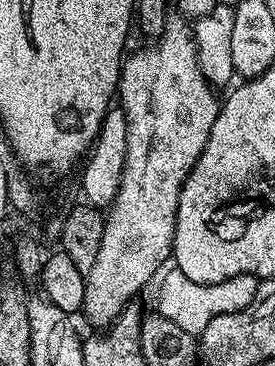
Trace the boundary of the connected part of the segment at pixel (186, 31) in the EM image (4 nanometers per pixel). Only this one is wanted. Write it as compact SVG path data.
M172 21L158 38L154 39L150 44L147 44L144 50L139 50L136 54L128 53L123 59L123 64L119 72L119 85L117 87L118 101L123 101L124 120L122 119L122 121L125 123L123 171L119 177L119 187L115 193L115 198L111 201L110 207L105 214L103 235L101 236L101 248L97 252L97 260L93 260L93 268L85 275L83 284L81 314L84 314L84 316L95 325L95 328L107 328L110 327L112 322L117 321L117 319L119 319L119 313L127 306L132 305L134 298L131 297L133 297L151 277L154 279L156 275L160 273L159 265L161 265L166 258L168 261L168 259L172 257L171 241L175 235L175 213L179 207L179 193L183 187L183 181L187 178L187 174L193 168L193 164L196 160L199 159L205 144L209 140L209 132L217 120L219 107L221 105L218 97L216 99L211 98L210 92L212 93L212 91L205 81L205 74L203 78L202 69L204 70L204 67L201 65L197 52L195 51L195 39L193 37L192 27L190 25L182 26L181 23L175 21Z

